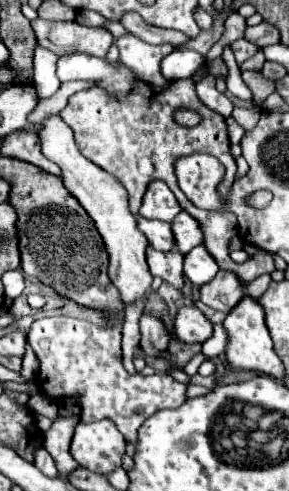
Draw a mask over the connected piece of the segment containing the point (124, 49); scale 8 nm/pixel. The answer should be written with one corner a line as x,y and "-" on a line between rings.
132,33
118,37
114,43
118,45
120,61
124,65
134,69
136,73
142,73
142,77
146,77
146,81
152,85
158,85
158,87
168,85
166,79
158,77
158,63
162,61
162,57
172,53
176,45
168,45
168,43
150,45

